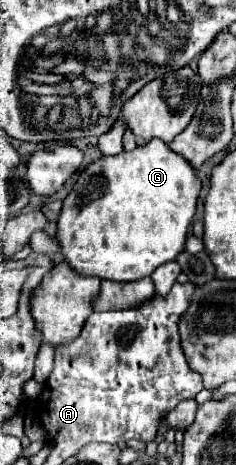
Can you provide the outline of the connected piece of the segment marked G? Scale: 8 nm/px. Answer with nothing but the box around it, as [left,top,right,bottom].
[55,138,201,282]

